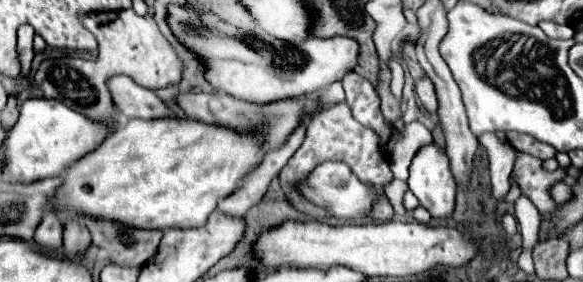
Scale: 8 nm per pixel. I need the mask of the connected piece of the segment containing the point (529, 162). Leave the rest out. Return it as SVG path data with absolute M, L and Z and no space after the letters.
M519 153L513 175L523 191L525 197L533 201L533 205L541 213L553 213L557 203L551 199L551 187L555 183L561 183L567 177L567 169L559 167L557 171L549 173L541 169L541 161L537 157L531 157L527 153Z

